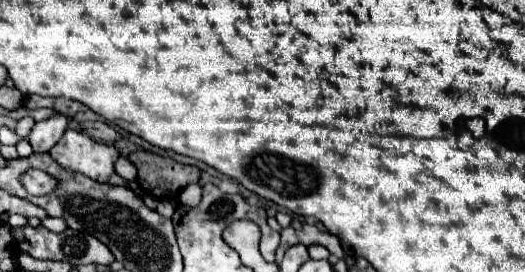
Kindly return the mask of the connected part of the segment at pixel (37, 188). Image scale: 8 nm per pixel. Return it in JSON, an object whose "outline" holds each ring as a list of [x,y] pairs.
{"outline":[[[29,169],[29,171],[21,177],[21,181],[23,181],[25,189],[27,189],[31,195],[47,195],[47,193],[51,193],[51,191],[59,185],[51,175],[47,175],[47,173],[39,171],[39,169]]]}

